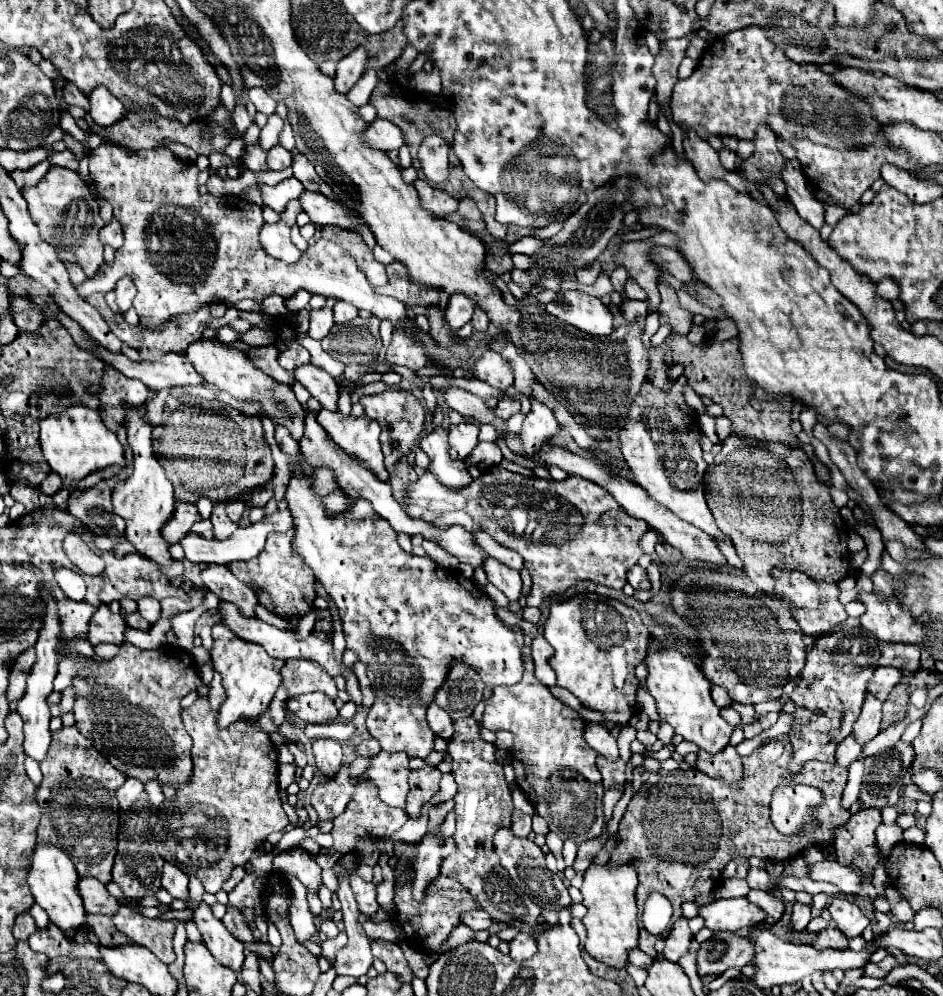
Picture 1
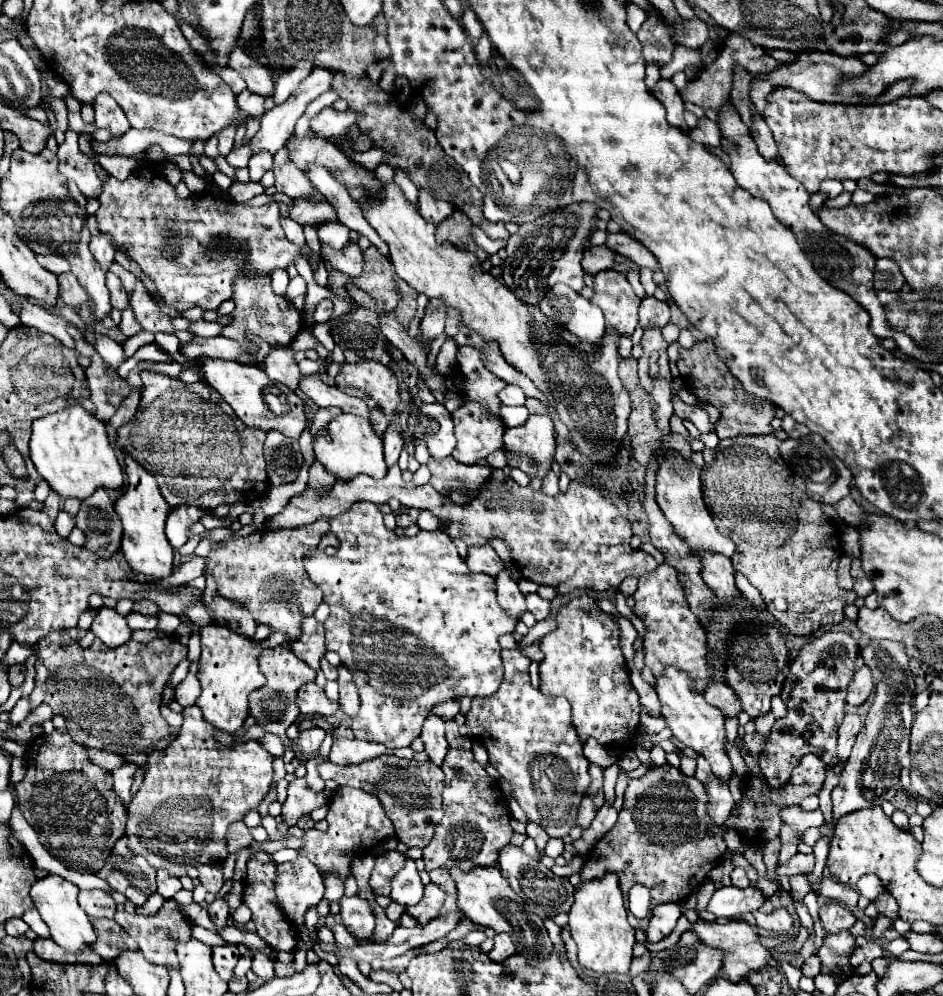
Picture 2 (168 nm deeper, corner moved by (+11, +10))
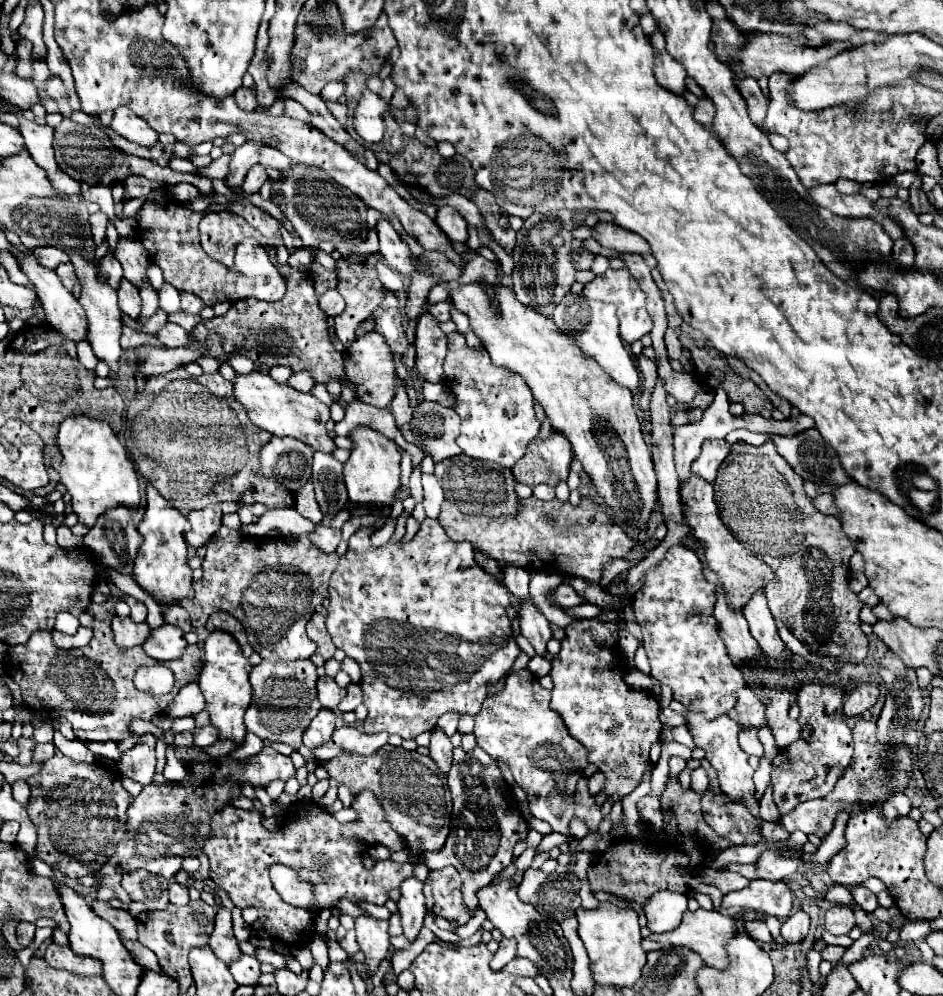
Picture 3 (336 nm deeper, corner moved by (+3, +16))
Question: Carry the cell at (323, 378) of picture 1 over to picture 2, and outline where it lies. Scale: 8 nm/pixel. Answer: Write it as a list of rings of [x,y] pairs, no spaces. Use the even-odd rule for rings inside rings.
[[[317,372],[317,374],[301,374],[299,388],[301,388],[319,408],[337,406],[337,408],[341,408],[343,412],[369,418],[369,408],[367,408],[365,402],[361,402],[361,398],[353,398],[353,396],[341,392],[337,386],[325,384],[325,382],[321,380],[321,372]]]

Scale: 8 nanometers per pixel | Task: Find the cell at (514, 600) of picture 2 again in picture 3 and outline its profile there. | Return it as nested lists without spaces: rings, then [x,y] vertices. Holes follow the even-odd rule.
[[[527,598],[527,600],[521,602],[519,616],[521,616],[521,636],[531,642],[531,646],[535,648],[535,654],[545,656],[547,642],[551,640],[549,622],[539,612],[539,608],[533,604],[531,598]]]

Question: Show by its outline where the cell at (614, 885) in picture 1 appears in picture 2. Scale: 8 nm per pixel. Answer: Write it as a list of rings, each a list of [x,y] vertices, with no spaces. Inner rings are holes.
[[[609,872],[605,878],[593,878],[591,882],[581,882],[575,888],[575,900],[569,910],[571,936],[579,948],[579,964],[583,968],[595,970],[599,974],[627,974],[633,958],[635,930],[627,922],[627,910],[623,894],[619,890],[617,874]]]

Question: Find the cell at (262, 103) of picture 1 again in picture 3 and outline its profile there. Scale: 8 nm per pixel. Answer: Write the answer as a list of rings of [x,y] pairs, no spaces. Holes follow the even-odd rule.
[[[243,86],[237,88],[235,100],[237,100],[237,106],[239,106],[241,110],[245,110],[245,112],[257,110],[257,94],[255,94],[253,90],[249,90],[249,88],[243,88]]]

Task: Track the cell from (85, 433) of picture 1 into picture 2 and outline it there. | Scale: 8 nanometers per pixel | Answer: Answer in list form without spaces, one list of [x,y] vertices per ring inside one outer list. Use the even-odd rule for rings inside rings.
[[[79,404],[33,422],[31,460],[41,478],[61,496],[75,496],[81,500],[93,494],[99,486],[119,488],[123,484],[123,468],[109,444],[105,422],[97,420]]]

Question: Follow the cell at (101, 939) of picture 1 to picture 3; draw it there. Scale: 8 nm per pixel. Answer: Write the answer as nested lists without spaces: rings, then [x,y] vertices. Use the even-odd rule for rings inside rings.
[[[123,940],[123,944],[125,944],[125,948],[129,948],[131,956],[137,960],[137,964],[141,964],[147,970],[161,972],[161,966],[157,964],[157,956],[153,956],[153,952],[149,948],[145,948],[139,942],[131,942],[131,940]]]

